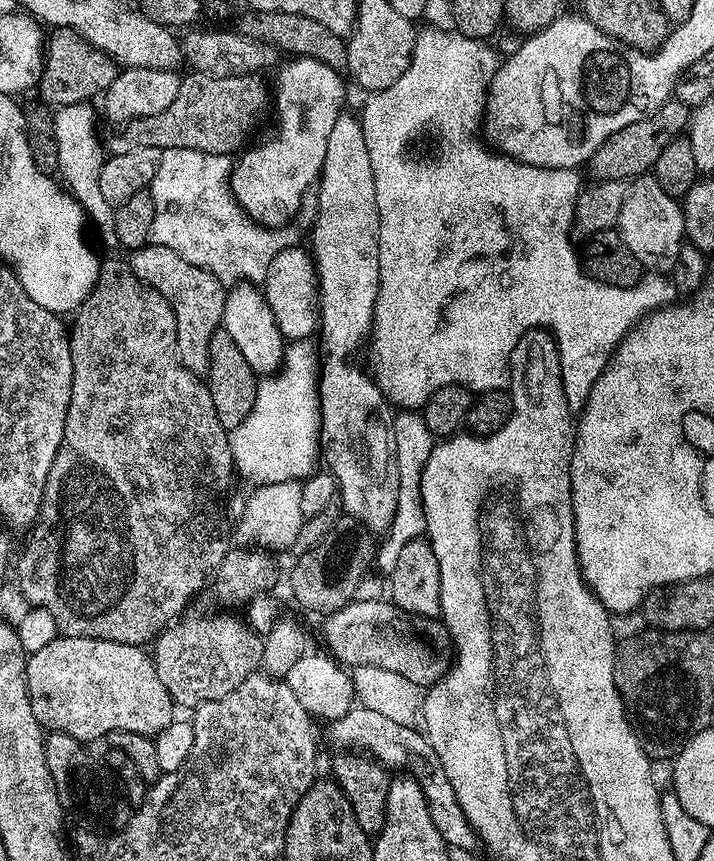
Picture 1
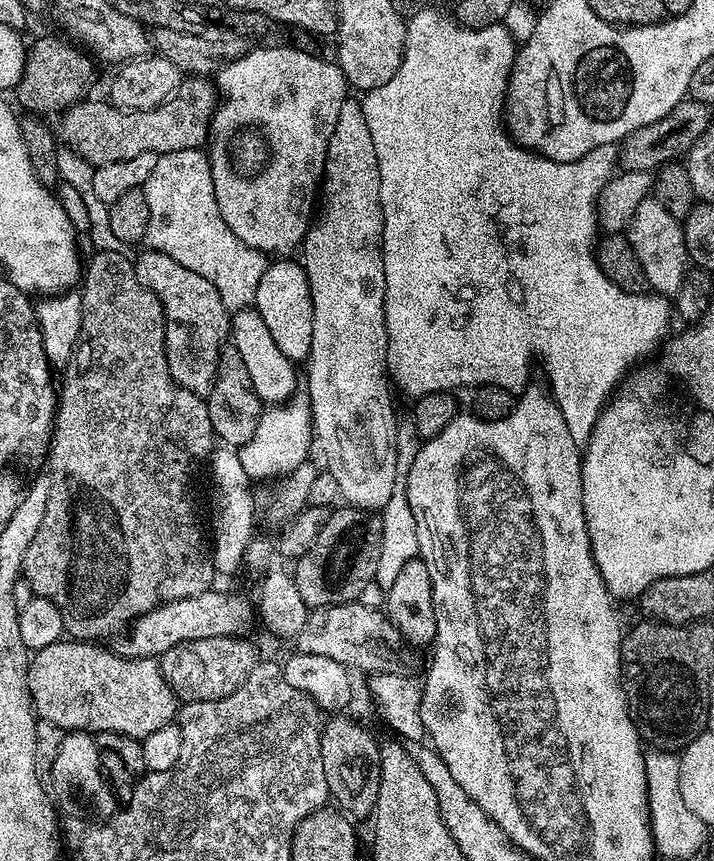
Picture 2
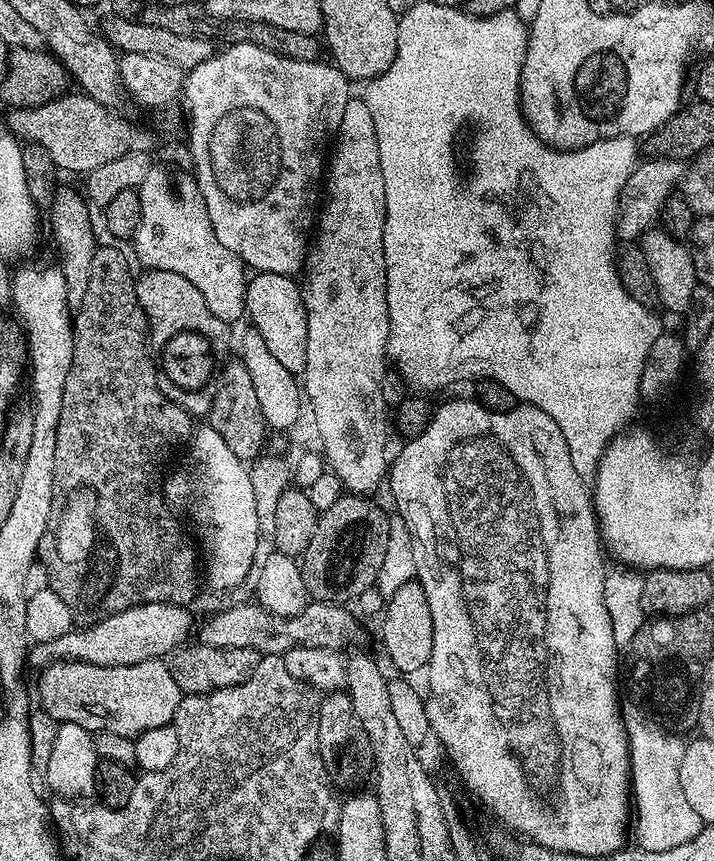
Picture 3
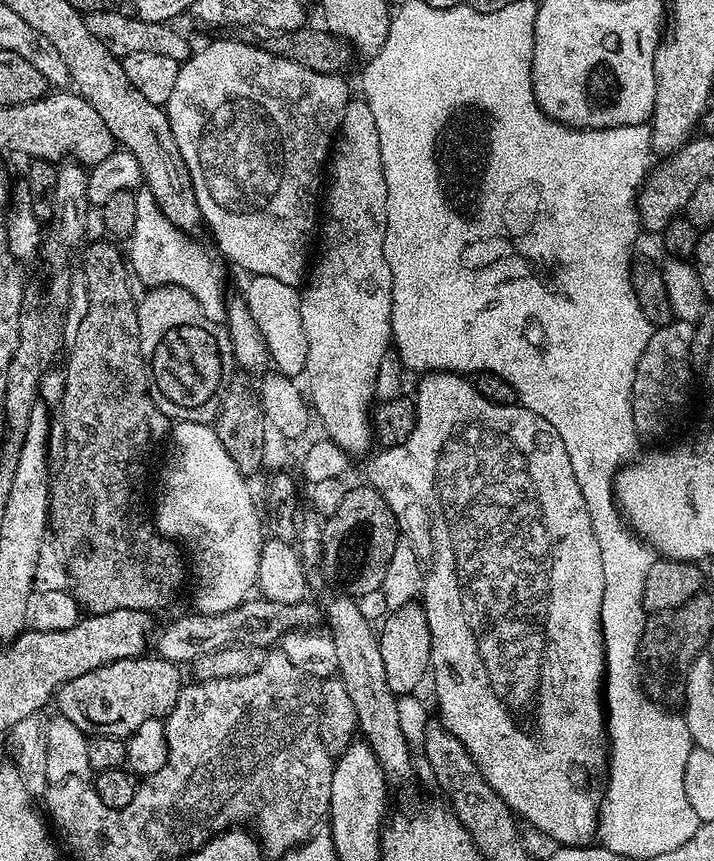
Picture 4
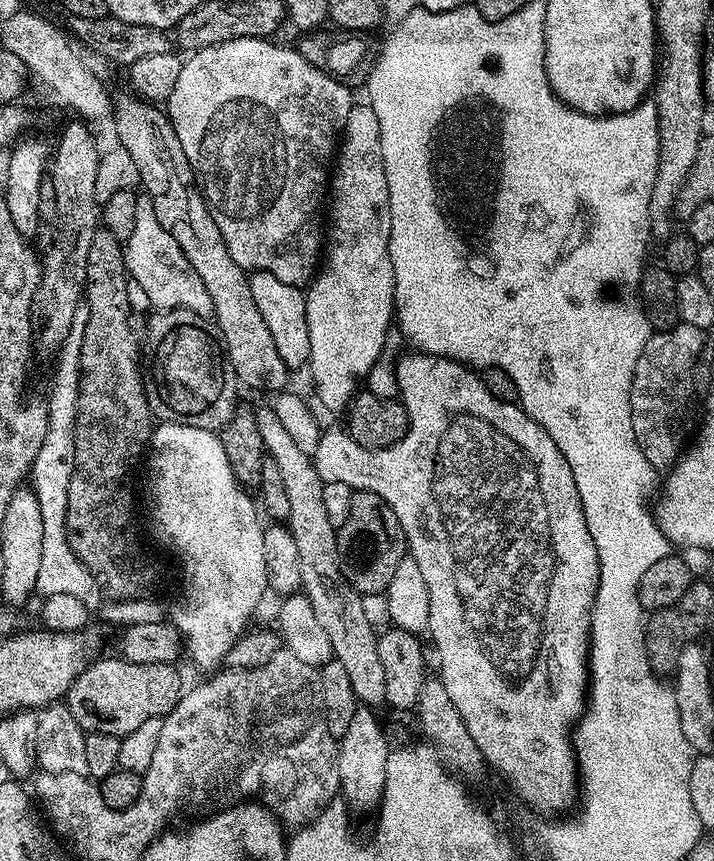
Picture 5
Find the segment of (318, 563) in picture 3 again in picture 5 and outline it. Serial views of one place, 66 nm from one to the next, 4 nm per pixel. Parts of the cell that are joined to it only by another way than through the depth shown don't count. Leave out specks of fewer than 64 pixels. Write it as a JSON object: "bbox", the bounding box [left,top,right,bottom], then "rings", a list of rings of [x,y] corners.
{"bbox":[336,491,406,595],"rings":[[[353,491],[350,514],[336,530],[336,542],[340,568],[356,591],[363,595],[387,593],[390,578],[406,555],[404,531],[388,503],[378,494]]]}

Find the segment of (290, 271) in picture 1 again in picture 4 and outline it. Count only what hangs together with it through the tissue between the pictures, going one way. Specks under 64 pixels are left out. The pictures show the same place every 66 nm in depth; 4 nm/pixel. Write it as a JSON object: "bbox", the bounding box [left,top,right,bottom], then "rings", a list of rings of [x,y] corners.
{"bbox":[242,276,306,378],"rings":[[[252,276],[248,289],[242,293],[242,299],[248,305],[254,323],[257,324],[262,338],[266,340],[269,361],[275,371],[284,376],[300,378],[306,370],[306,330],[302,330],[302,310],[300,292],[293,285],[278,282],[278,278]]]}

